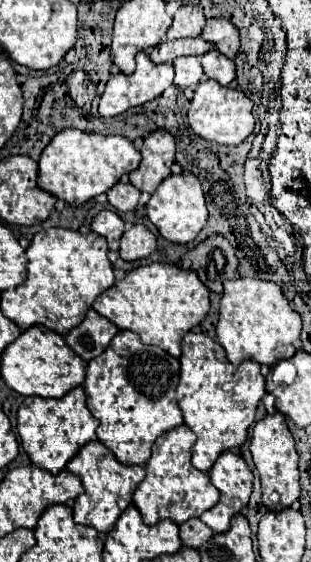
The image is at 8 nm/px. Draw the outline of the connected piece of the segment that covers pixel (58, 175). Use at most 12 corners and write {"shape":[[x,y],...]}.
{"shape":[[62,129],[38,161],[38,187],[72,205],[140,163],[124,135]]}

